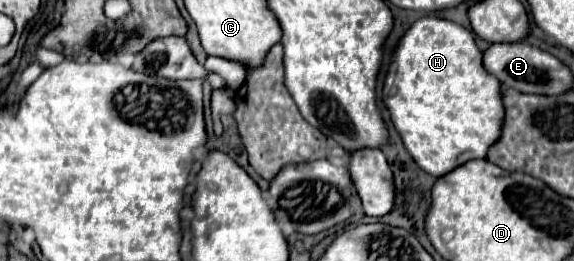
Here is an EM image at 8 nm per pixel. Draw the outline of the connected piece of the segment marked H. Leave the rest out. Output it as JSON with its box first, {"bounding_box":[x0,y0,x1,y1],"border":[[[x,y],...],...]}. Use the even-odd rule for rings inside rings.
{"bounding_box":[383,16,505,178],"border":[[[437,16],[417,20],[401,38],[385,78],[383,100],[409,154],[425,172],[435,178],[449,174],[451,170],[459,168],[459,164],[469,160],[487,158],[489,148],[499,142],[505,124],[503,86],[483,68],[483,50],[477,46],[475,34],[461,24]]]}

